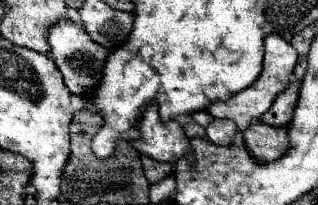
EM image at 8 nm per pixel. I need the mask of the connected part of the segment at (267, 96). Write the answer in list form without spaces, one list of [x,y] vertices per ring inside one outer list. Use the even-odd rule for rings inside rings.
[[[269,34],[265,38],[265,60],[263,60],[263,72],[259,74],[259,78],[255,80],[255,84],[251,84],[249,88],[241,90],[239,94],[235,94],[233,98],[229,98],[227,102],[213,102],[207,106],[207,112],[213,118],[229,118],[237,124],[239,132],[245,132],[249,128],[249,124],[257,118],[261,118],[265,114],[267,108],[271,108],[275,96],[279,92],[283,92],[289,86],[293,68],[297,62],[297,52],[291,48],[291,44],[287,44],[281,36],[277,34]]]

